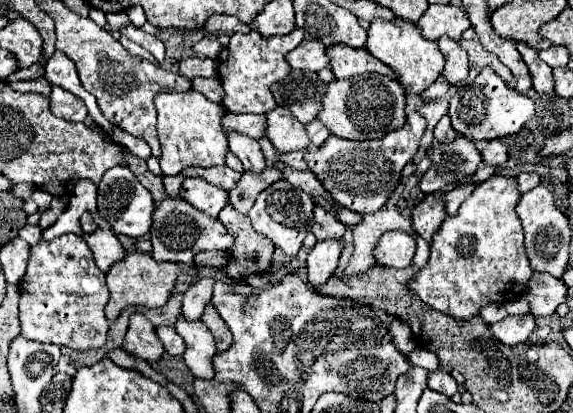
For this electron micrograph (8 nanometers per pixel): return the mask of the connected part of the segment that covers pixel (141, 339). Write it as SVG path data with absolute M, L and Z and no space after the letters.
M142 313L130 315L130 327L122 349L144 361L158 361L160 355L164 353L162 341L158 339L154 325Z

